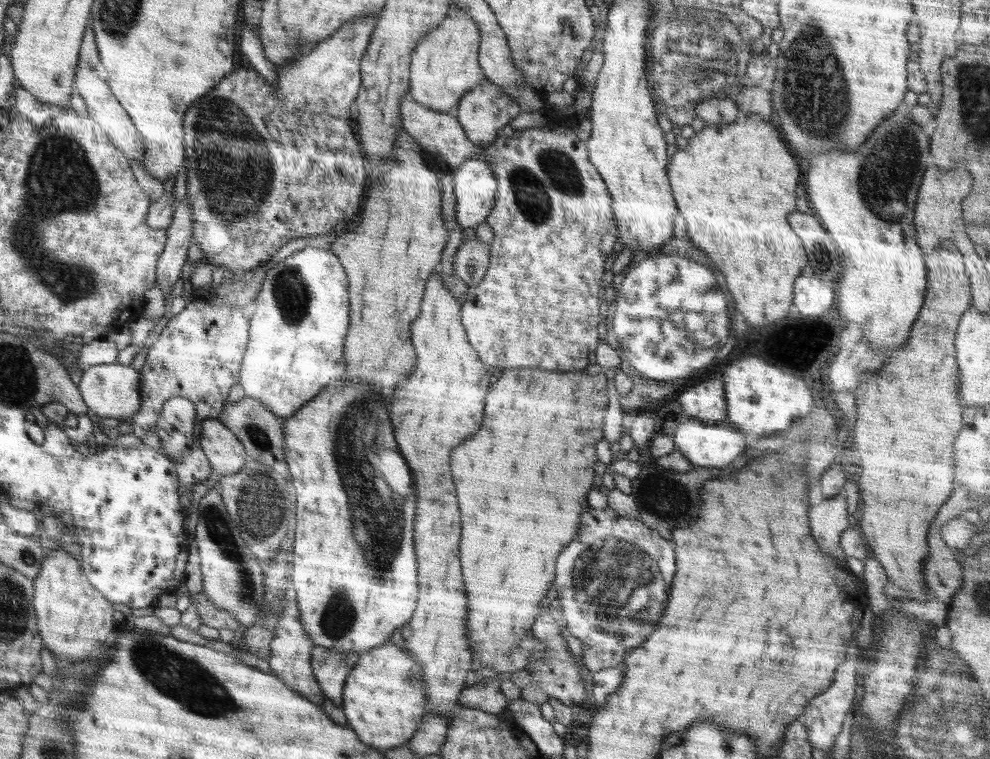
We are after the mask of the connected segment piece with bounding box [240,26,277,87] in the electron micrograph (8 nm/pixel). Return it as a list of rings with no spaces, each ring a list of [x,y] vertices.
[[[246,26],[246,28],[242,30],[240,50],[242,50],[244,56],[250,60],[252,68],[256,69],[269,82],[269,85],[275,87],[277,67],[273,62],[266,60],[264,48],[262,48],[262,42],[260,42],[260,38],[258,38],[258,30],[256,30],[256,28]]]

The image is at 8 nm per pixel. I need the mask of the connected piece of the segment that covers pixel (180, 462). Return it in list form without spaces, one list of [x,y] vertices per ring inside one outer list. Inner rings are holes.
[[[200,446],[193,447],[188,454],[180,455],[175,462],[182,489],[187,489],[192,484],[204,483],[213,471],[210,461],[206,460]]]

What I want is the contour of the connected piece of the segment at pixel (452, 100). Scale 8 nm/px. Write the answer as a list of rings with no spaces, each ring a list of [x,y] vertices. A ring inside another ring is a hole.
[[[450,2],[447,15],[428,33],[414,48],[411,54],[411,69],[409,76],[409,91],[418,104],[427,106],[438,112],[453,112],[458,101],[471,88],[484,81],[489,81],[479,63],[480,31],[477,22],[456,4]]]

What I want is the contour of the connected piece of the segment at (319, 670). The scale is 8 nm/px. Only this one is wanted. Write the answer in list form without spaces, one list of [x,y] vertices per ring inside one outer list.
[[[313,646],[311,668],[315,680],[334,706],[342,709],[343,688],[359,654],[336,654],[322,646]]]

